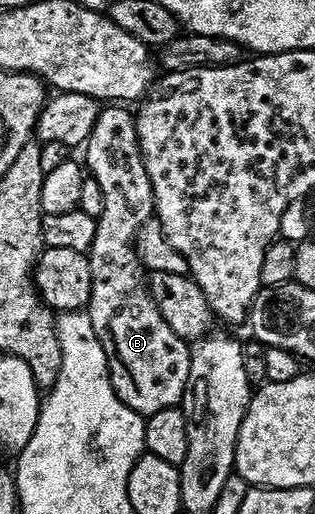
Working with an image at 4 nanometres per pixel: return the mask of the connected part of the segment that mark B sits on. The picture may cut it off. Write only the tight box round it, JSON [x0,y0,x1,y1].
[82,103,192,415]

